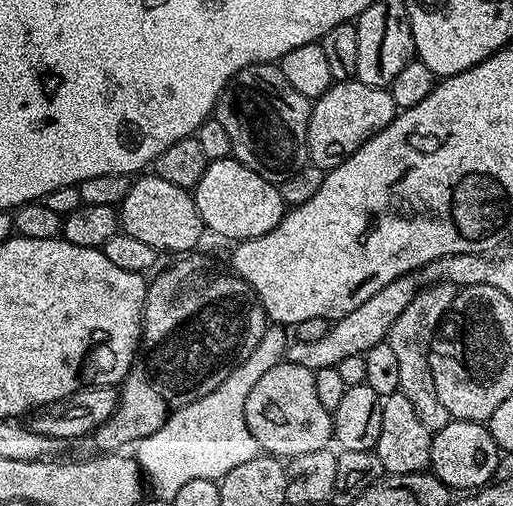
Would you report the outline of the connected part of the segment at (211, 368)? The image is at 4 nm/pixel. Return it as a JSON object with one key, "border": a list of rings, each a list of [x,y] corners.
{"border":[[[200,252],[175,259],[173,266],[161,269],[156,279],[148,282],[148,295],[144,301],[144,328],[138,357],[129,368],[118,389],[120,399],[112,419],[102,424],[91,435],[90,442],[100,452],[120,452],[140,439],[158,432],[173,410],[181,410],[186,404],[197,402],[206,392],[214,392],[218,384],[238,368],[258,348],[270,319],[264,313],[264,305],[256,299],[256,291],[234,272],[219,270]]]}

